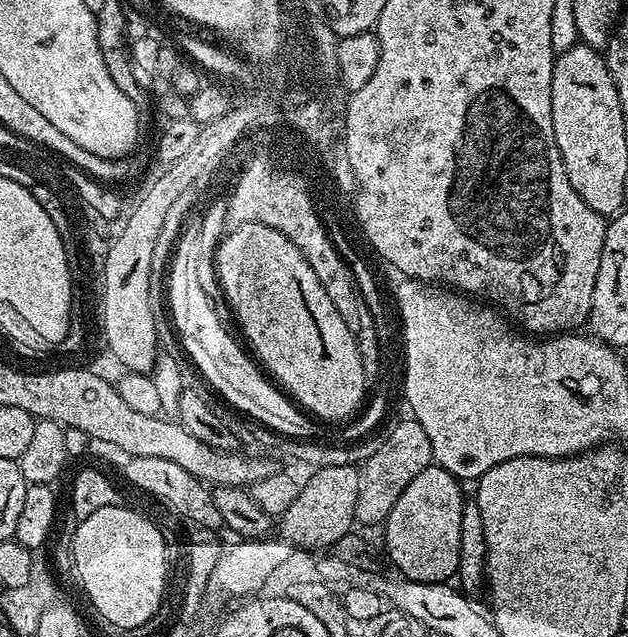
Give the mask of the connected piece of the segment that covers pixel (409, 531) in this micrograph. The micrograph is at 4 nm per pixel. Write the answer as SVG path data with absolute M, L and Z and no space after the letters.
M430 465L398 496L398 504L383 523L388 554L403 577L415 582L448 582L458 568L458 536L462 532L462 508L466 495L460 491L461 479L441 466Z

